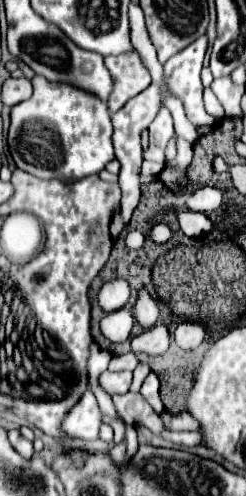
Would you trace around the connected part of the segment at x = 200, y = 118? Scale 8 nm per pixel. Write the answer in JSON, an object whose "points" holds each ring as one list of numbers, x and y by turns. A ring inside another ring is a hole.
{"points":[[207,34,199,36,193,44,177,52,165,62,165,78,169,90,183,100,185,114,193,124,217,124,219,118,213,118,205,112,201,102,203,84,201,84,201,68,207,52]]}

